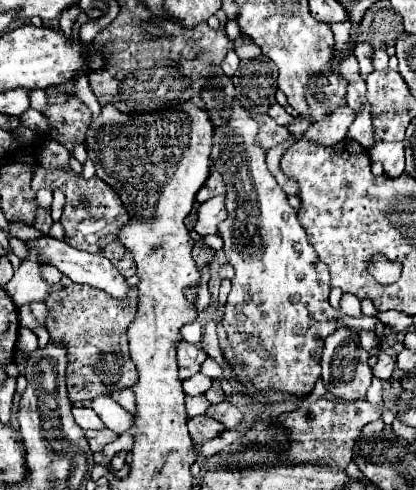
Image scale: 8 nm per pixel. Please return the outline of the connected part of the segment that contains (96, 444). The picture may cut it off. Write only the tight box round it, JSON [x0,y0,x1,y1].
[87,429,117,451]

